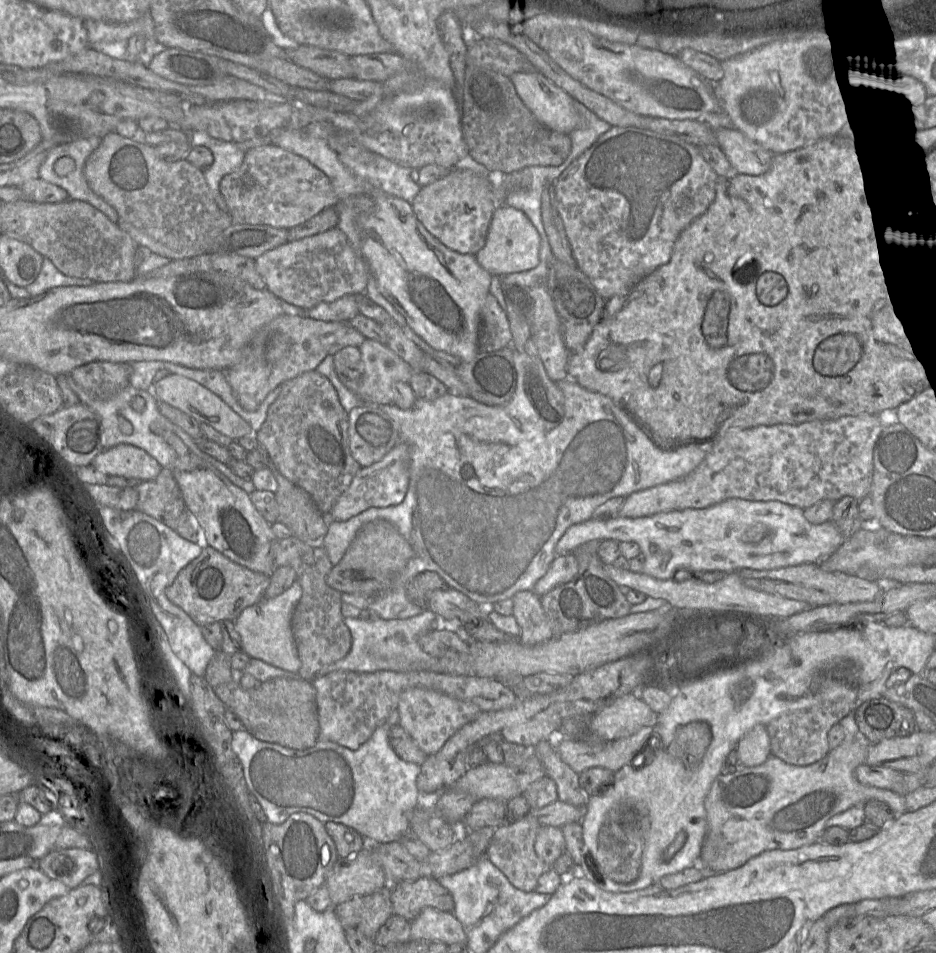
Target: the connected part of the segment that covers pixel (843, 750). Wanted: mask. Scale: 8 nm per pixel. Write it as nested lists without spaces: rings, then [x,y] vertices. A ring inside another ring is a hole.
[[[861,735],[853,739],[852,741],[845,741],[843,744],[831,749],[825,757],[817,762],[809,765],[798,766],[786,763],[780,758],[770,755],[765,762],[758,766],[748,767],[741,765],[741,769],[734,773],[721,773],[713,781],[709,793],[705,798],[705,810],[707,813],[707,834],[701,847],[700,865],[706,868],[708,872],[723,872],[731,869],[735,869],[749,859],[767,851],[767,850],[791,850],[800,848],[802,846],[814,843],[821,839],[821,835],[825,830],[826,822],[834,815],[841,813],[848,808],[855,805],[863,805],[864,803],[876,799],[888,803],[896,812],[896,817],[906,812],[905,796],[902,796],[890,789],[878,788],[862,784],[855,777],[855,769],[865,762],[868,748],[870,743]]]

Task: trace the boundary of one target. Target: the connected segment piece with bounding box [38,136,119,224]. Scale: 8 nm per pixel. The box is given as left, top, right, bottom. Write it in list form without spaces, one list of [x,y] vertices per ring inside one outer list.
[[[92,136],[68,143],[57,144],[57,146],[51,149],[40,165],[38,178],[64,189],[70,200],[85,202],[93,206],[116,224],[119,219],[117,212],[103,198],[93,192],[84,176],[85,162],[92,152],[97,149],[100,142],[100,137]]]

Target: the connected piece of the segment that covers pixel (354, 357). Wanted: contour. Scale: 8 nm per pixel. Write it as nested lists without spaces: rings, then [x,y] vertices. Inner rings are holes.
[[[348,346],[333,355],[334,369],[340,381],[357,394],[363,380],[363,363],[357,347]]]

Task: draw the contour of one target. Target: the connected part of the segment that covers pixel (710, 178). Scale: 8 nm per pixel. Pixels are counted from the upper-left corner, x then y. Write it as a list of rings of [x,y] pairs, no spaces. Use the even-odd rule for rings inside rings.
[[[612,127],[561,173],[554,184],[556,208],[572,256],[605,302],[628,294],[640,280],[668,263],[681,232],[714,202],[718,179],[696,146],[635,127]]]

